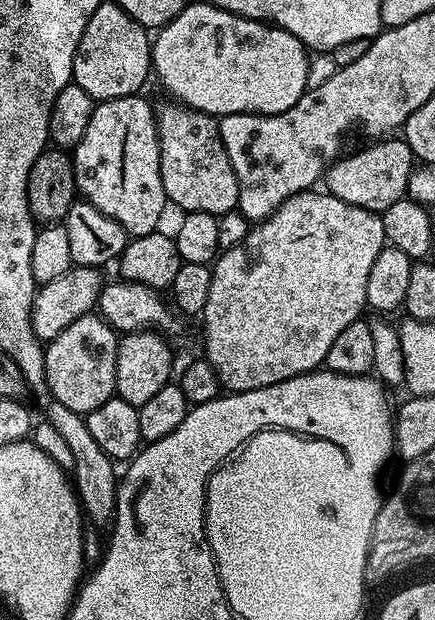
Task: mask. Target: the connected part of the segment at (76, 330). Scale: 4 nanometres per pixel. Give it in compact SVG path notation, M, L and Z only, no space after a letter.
M87 314L76 318L45 345L46 377L52 394L68 410L83 414L96 410L105 400L115 395L116 358L118 357L119 333L115 332L101 315Z

